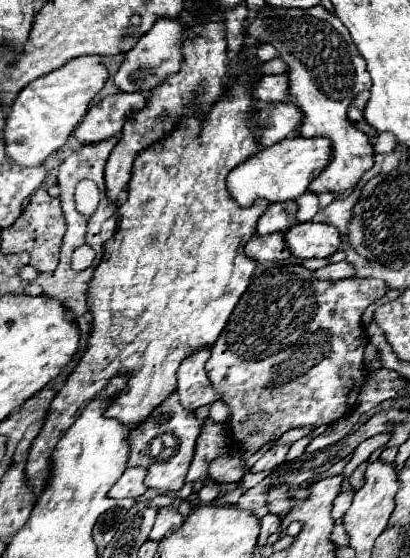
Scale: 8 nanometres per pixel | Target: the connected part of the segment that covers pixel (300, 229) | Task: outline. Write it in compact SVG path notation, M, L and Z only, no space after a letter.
M320 222L296 224L286 232L286 244L292 250L292 256L300 260L328 258L340 248L340 230Z

